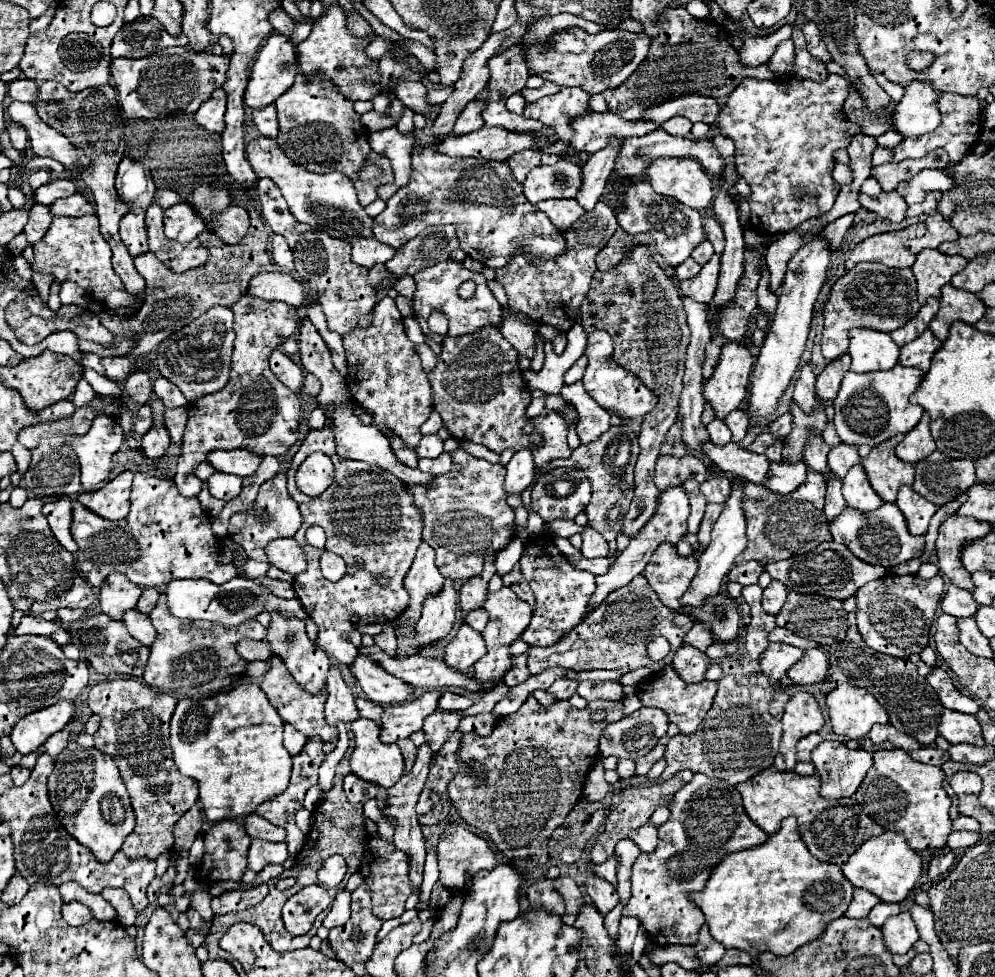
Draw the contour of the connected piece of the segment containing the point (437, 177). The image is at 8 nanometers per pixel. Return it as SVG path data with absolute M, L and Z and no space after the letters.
M415 146L413 148L413 170L411 176L417 176L417 180L409 180L407 186L399 188L397 194L387 200L387 208L373 220L373 236L391 248L401 248L411 238L415 238L423 228L433 224L457 224L457 238L461 242L461 250L467 252L473 260L479 260L481 264L489 268L501 268L505 266L513 252L517 250L533 250L535 254L525 254L527 258L553 258L557 254L539 254L539 250L547 244L555 244L555 232L553 234L533 234L527 228L527 212L529 212L529 200L523 196L521 184L513 178L511 168L505 162L485 160L485 158L449 158L445 154L435 152L431 146Z

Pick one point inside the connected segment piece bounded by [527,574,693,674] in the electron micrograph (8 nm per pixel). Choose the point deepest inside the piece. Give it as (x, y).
(615, 635)

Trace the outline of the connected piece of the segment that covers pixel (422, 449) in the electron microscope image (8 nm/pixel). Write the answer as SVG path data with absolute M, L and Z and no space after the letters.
M437 434L423 436L415 452L417 452L419 458L437 458L443 452L443 440Z

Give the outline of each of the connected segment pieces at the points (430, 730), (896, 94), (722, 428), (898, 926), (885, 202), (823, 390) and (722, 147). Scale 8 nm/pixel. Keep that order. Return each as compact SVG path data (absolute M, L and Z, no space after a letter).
M433 712L425 720L425 724L423 724L425 744L429 744L429 748L433 748L433 756L437 756L437 752L441 750L441 746L457 730L459 720L461 720L459 712Z
M871 72L871 74L873 74L873 78L877 80L877 84L891 96L891 100L895 100L895 102L901 100L901 96L903 96L903 86L897 86L897 84L885 80L885 76L881 76L879 72Z
M715 418L715 420L707 426L707 430L709 430L709 436L711 436L711 442L713 442L713 444L723 446L723 444L731 442L731 432L729 432L729 428L723 424L723 420L717 420L717 418Z
M905 910L897 916L891 916L883 926L883 940L885 940L885 948L891 954L905 954L919 938L919 932L913 924L911 914Z
M881 192L877 198L859 196L859 202L863 208L879 214L881 218L887 218L889 222L901 222L905 218L907 204L897 192Z
M845 352L843 356L839 356L837 360L829 362L823 368L823 372L817 376L817 384L815 384L817 396L821 400L835 400L843 374L849 370L849 364L851 364L851 356Z
M716 133L713 137L713 142L719 150L724 162L735 154L735 145L733 140L723 136L721 133Z

